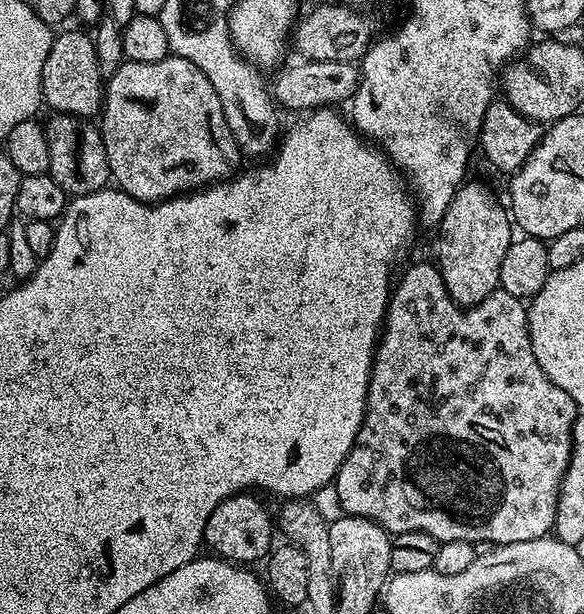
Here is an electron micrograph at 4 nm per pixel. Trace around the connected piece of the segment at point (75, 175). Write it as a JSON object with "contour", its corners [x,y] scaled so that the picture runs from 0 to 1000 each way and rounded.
{"contour":[[[89,184],[86,191],[87,194],[79,194],[77,210],[84,228],[84,282],[87,290],[98,293],[98,300],[104,300],[104,306],[118,319],[158,316],[178,308],[192,295],[192,287],[187,261],[180,254],[180,235],[171,207],[158,202],[147,192],[134,192],[123,186]]]}

